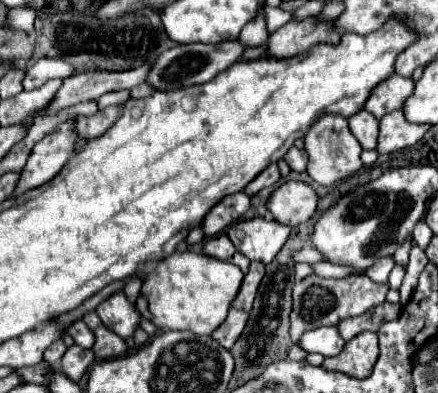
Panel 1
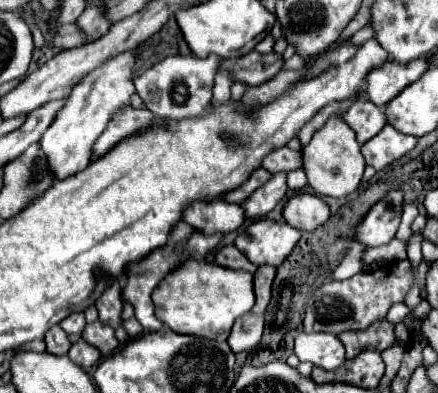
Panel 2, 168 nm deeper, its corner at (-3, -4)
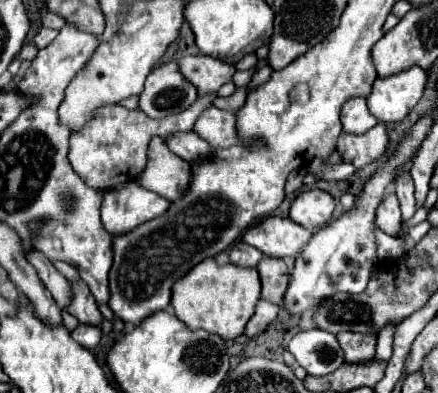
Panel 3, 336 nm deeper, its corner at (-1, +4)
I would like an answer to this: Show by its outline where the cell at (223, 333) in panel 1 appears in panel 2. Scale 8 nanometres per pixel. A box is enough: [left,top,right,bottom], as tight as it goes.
[228,312,264,354]

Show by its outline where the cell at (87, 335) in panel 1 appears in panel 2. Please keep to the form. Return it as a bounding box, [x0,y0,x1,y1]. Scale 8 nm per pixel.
[60,314,84,334]

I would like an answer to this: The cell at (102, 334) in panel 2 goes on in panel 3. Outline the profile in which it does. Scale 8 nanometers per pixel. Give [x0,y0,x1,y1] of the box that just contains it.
[64,280,102,324]

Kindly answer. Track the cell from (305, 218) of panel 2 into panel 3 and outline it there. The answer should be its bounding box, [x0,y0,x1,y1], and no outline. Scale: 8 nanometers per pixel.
[290,188,336,228]

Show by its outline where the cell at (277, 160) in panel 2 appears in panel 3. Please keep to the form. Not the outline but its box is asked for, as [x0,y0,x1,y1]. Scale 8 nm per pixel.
[194,108,238,148]

